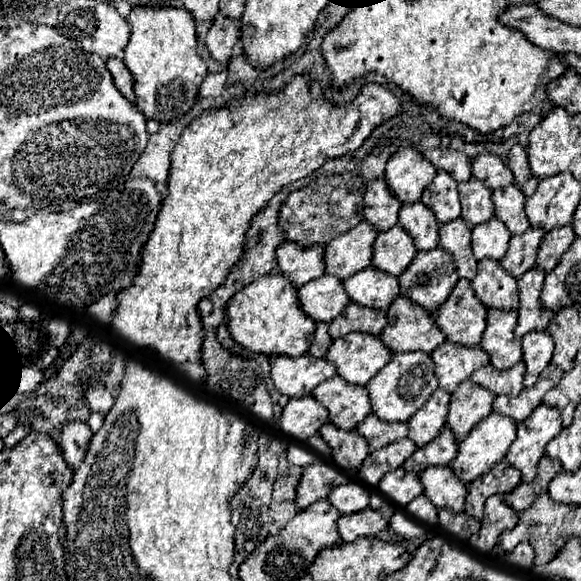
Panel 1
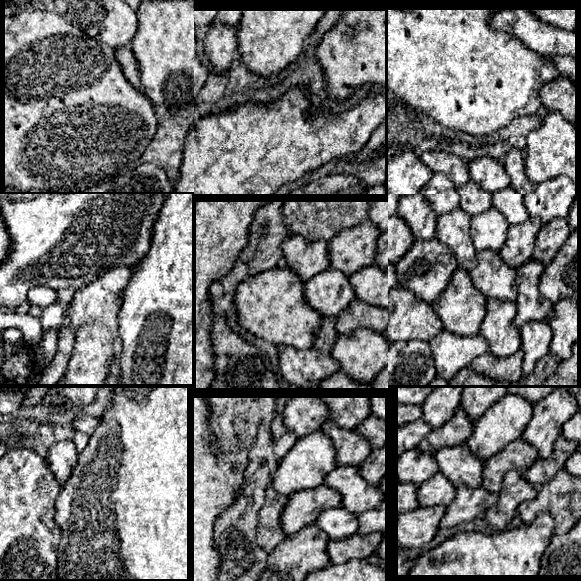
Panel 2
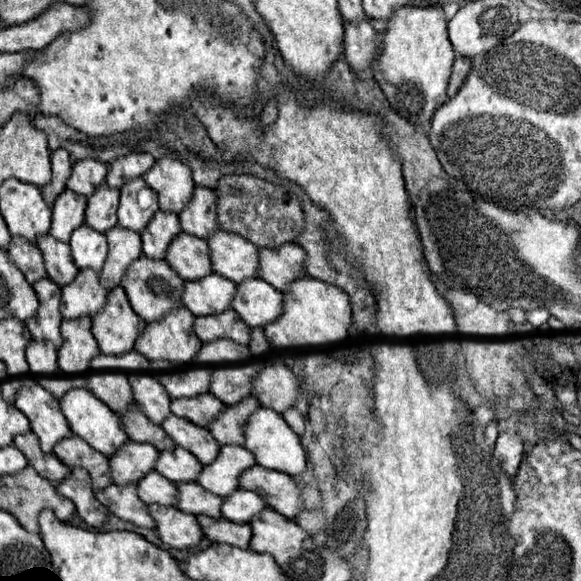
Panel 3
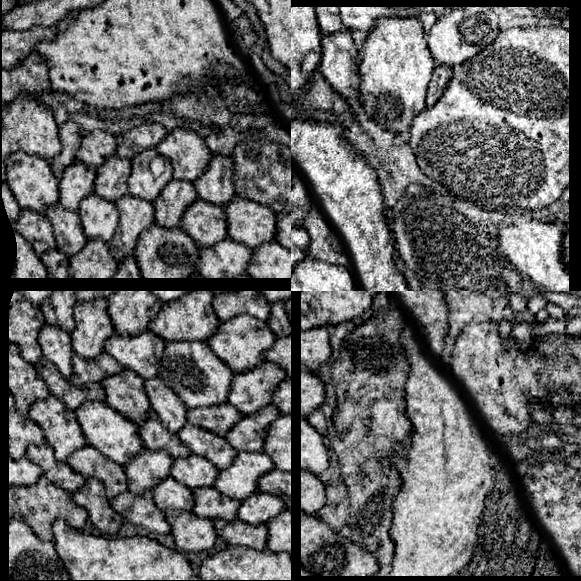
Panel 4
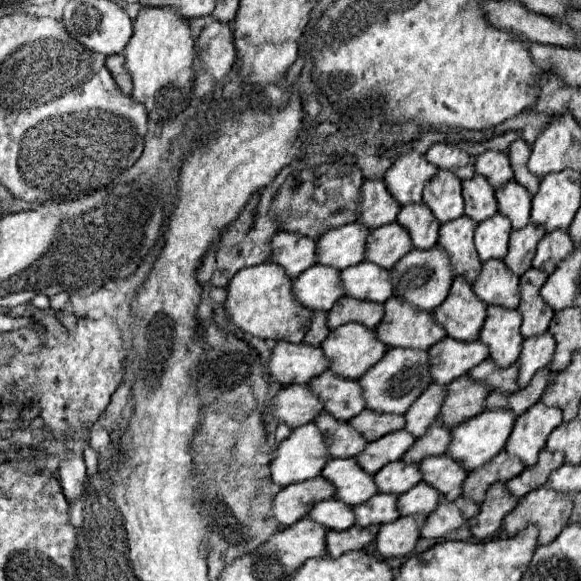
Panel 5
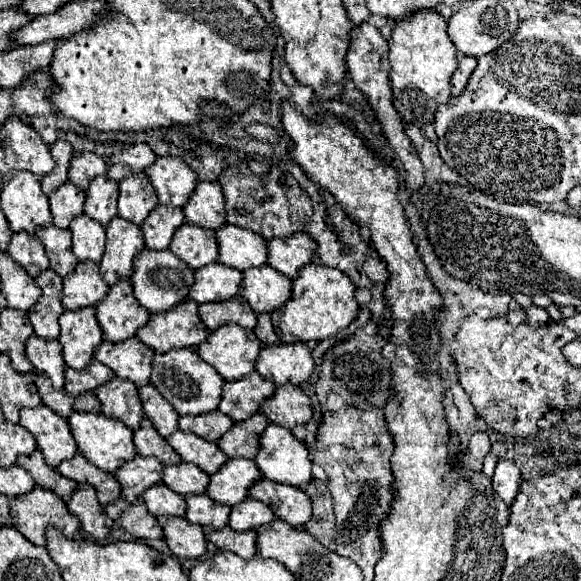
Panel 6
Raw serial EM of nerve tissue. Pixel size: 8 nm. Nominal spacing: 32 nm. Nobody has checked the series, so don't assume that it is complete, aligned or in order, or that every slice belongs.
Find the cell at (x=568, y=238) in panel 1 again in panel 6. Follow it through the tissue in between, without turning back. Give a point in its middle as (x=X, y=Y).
(x=28, y=251)

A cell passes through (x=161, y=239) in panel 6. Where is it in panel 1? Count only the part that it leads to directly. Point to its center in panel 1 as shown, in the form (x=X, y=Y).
(x=421, y=224)

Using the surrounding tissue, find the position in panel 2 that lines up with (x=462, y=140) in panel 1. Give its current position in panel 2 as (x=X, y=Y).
(x=459, y=142)

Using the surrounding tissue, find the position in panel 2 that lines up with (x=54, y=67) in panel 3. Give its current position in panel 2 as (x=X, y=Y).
(x=520, y=70)

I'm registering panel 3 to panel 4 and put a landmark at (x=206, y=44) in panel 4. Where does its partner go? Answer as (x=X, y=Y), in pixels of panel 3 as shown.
(x=193, y=74)

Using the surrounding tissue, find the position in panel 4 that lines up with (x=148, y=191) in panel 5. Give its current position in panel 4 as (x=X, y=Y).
(x=411, y=203)

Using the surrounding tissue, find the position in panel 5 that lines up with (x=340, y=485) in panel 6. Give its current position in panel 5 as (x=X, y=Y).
(x=240, y=485)

